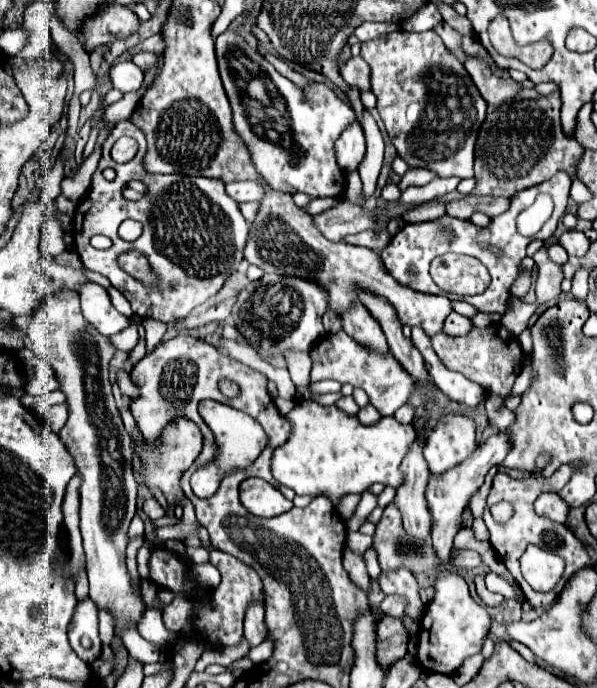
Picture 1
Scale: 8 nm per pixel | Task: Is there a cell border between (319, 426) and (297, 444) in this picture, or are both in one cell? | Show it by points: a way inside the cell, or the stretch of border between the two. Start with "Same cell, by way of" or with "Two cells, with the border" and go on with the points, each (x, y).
Same cell, by way of (312, 440)

